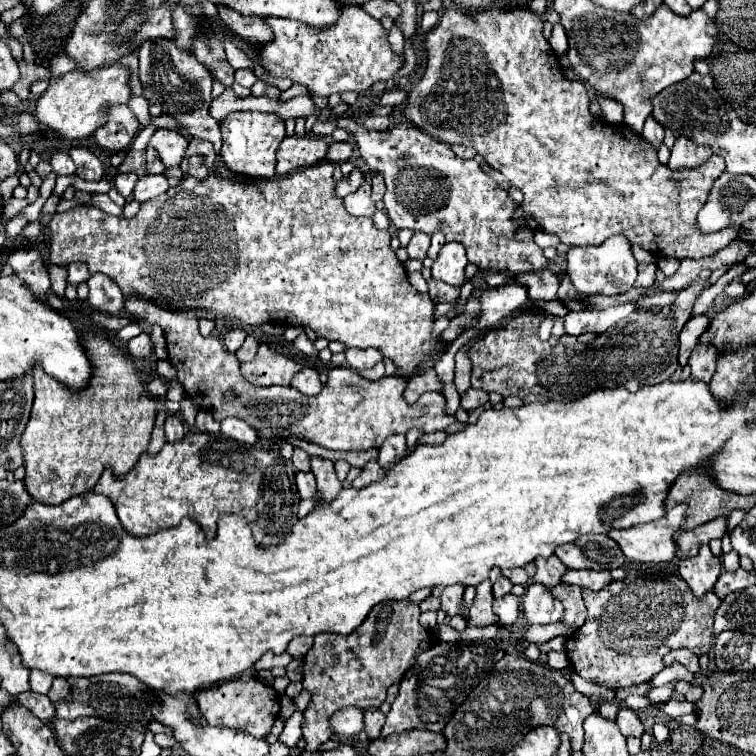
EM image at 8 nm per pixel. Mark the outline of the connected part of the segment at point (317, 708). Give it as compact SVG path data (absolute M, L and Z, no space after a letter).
M384 601L372 609L372 613L366 617L366 621L356 629L356 633L350 633L348 637L336 637L336 635L316 635L314 637L314 647L308 651L304 657L304 679L302 685L306 691L312 693L310 705L304 711L304 739L306 739L306 749L316 751L322 741L330 741L334 737L334 731L330 727L330 717L332 713L358 705L358 707L380 707L386 701L386 689L394 683L400 681L402 675L414 665L416 657L414 653L418 651L418 645L424 639L430 639L430 633L418 623L420 617L420 607L414 601Z

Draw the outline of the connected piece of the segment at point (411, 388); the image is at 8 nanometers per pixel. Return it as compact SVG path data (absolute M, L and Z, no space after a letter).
M428 367L428 371L424 373L418 373L410 379L408 383L408 389L404 391L404 397L406 401L412 405L418 401L418 397L422 393L428 393L428 391L436 391L436 393L442 393L442 381L438 379L436 371L432 367Z

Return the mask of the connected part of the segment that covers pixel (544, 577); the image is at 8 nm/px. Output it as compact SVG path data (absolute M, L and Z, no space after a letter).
M556 555L546 557L546 559L538 557L534 563L536 563L536 573L532 577L532 583L542 583L546 587L556 587L560 583L560 577L566 571L566 567Z

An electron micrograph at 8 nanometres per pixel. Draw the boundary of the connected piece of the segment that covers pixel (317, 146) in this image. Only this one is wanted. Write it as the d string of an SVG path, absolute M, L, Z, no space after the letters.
M286 137L278 149L276 175L286 175L300 167L318 165L328 153L328 143L324 139L312 137Z

